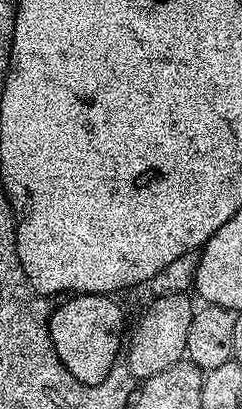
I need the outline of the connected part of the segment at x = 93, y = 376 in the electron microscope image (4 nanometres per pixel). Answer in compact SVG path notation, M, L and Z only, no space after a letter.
M76 295L66 297L50 313L52 345L64 361L64 369L84 385L96 385L108 377L119 358L118 346L123 346L122 311L117 298L108 295Z

